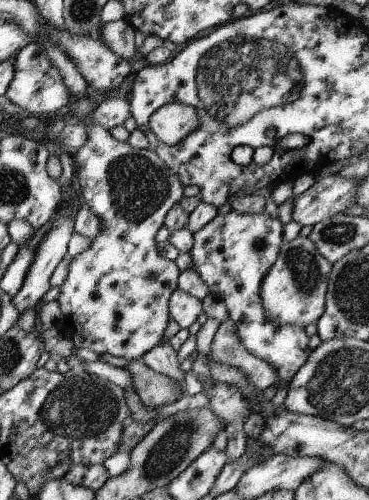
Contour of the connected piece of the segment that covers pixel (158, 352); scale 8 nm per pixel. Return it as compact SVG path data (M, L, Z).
M161 341L159 345L155 345L147 353L143 353L140 360L155 373L177 381L177 385L183 384L184 371L179 369L180 363L177 361L176 351L173 351L171 342Z

